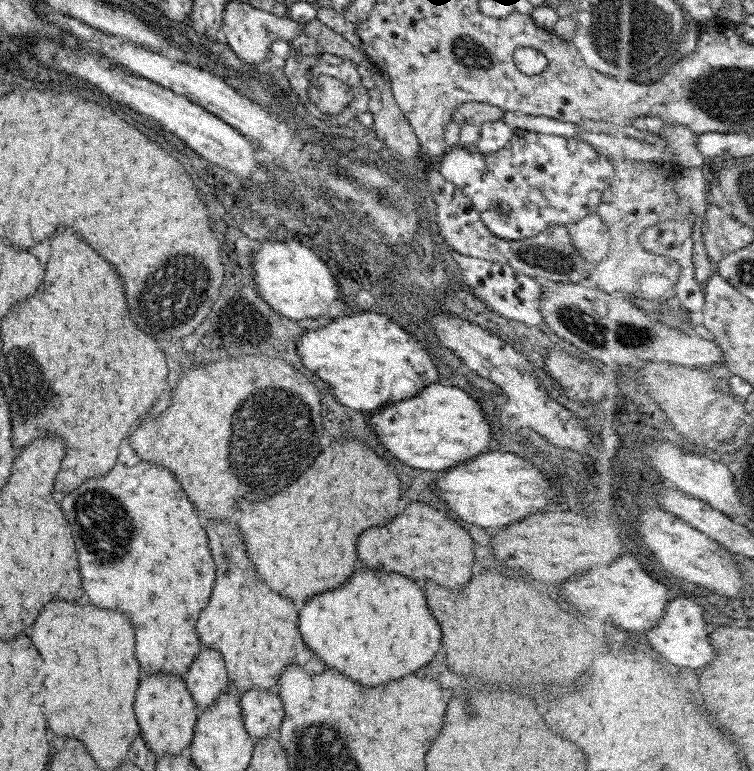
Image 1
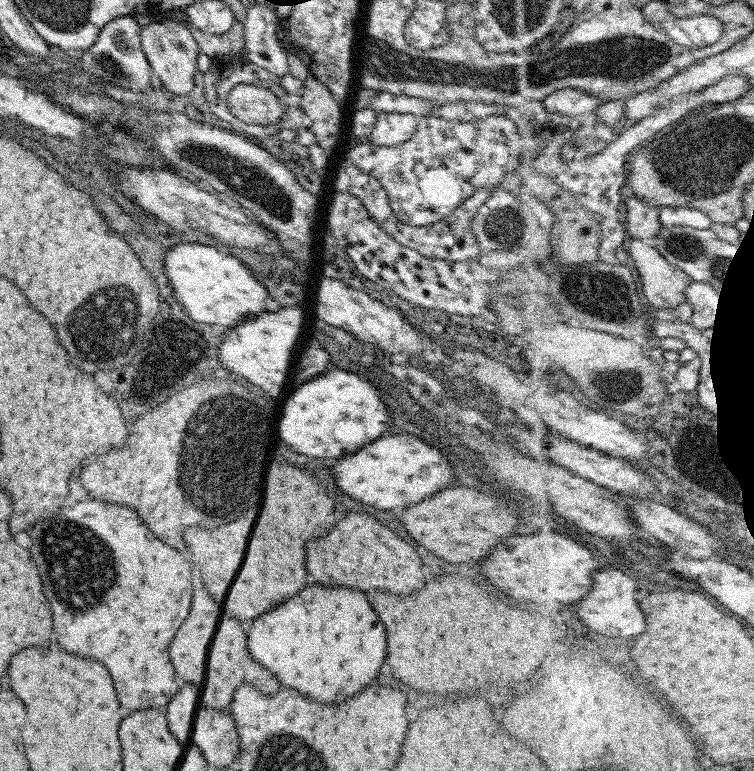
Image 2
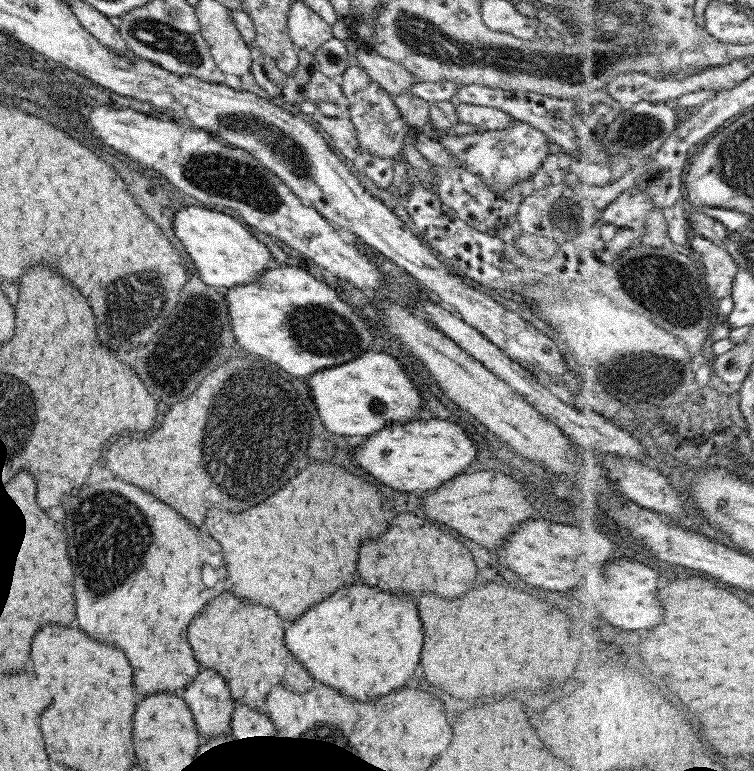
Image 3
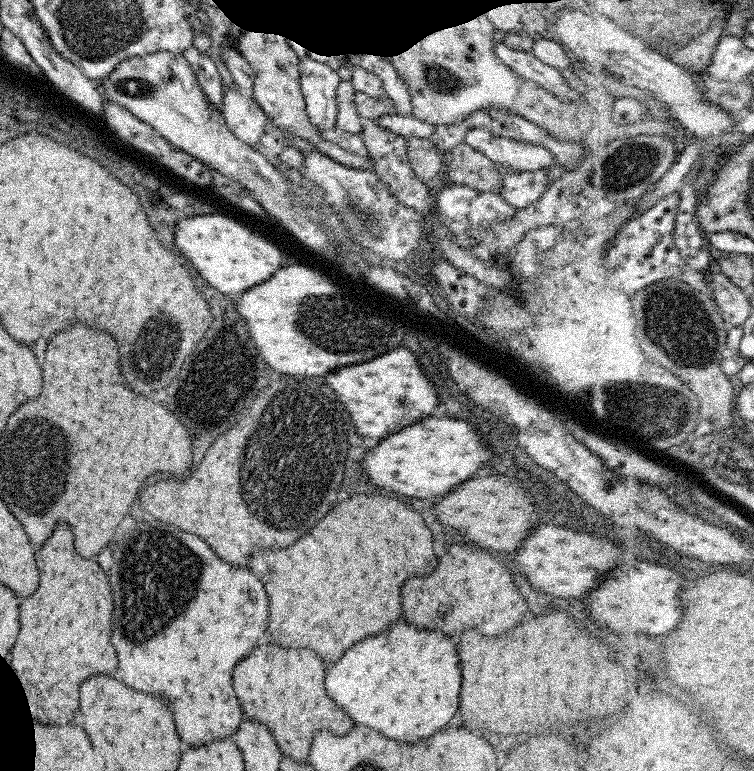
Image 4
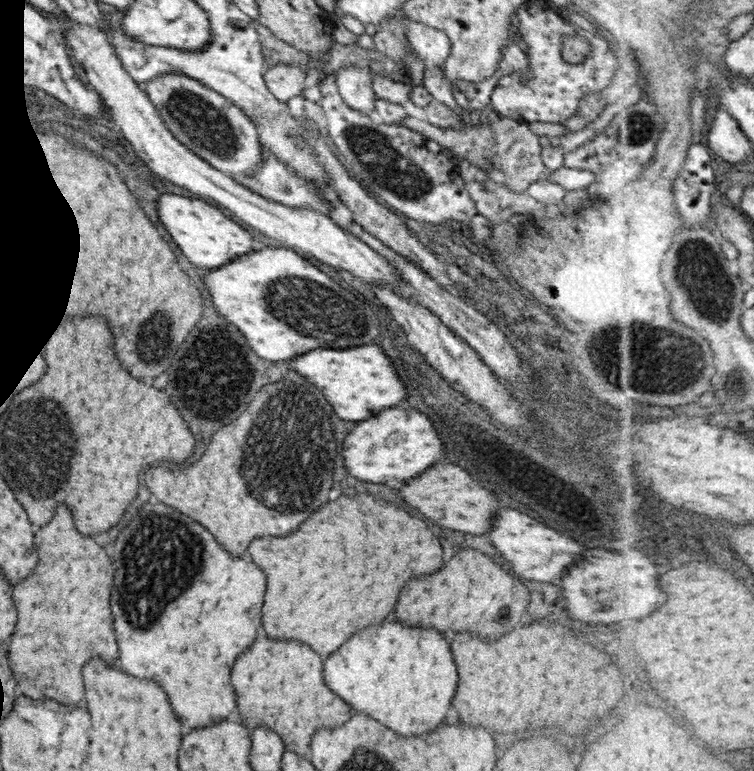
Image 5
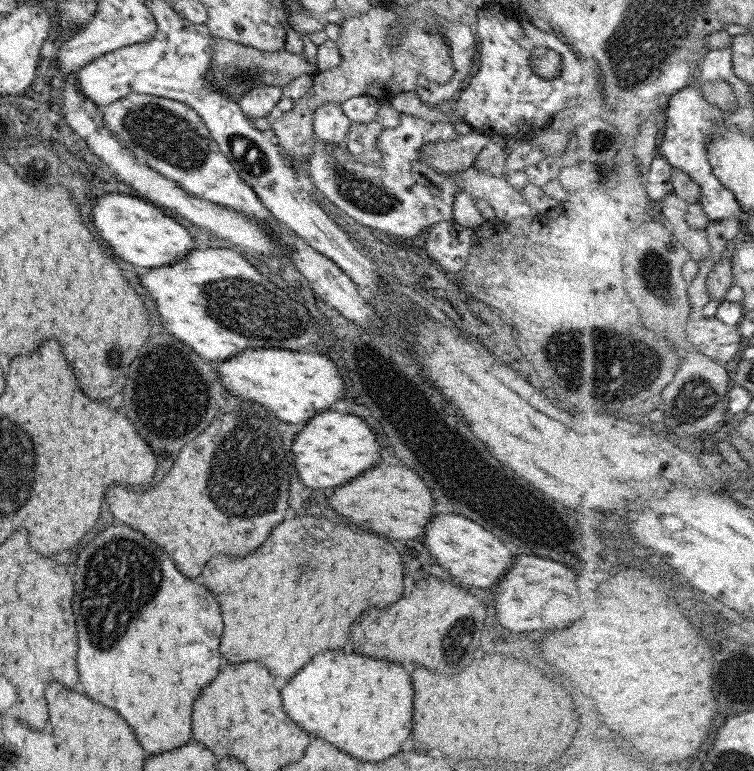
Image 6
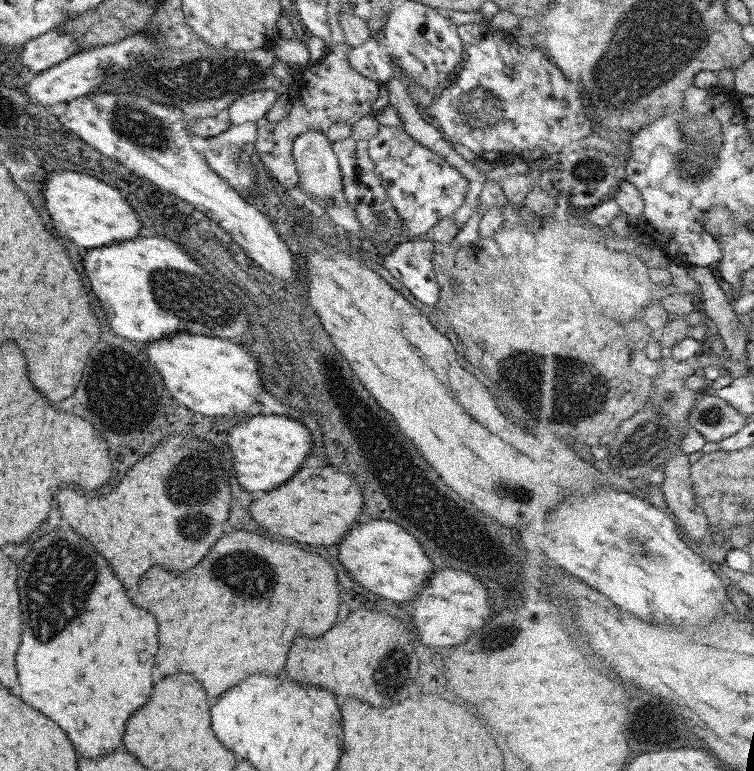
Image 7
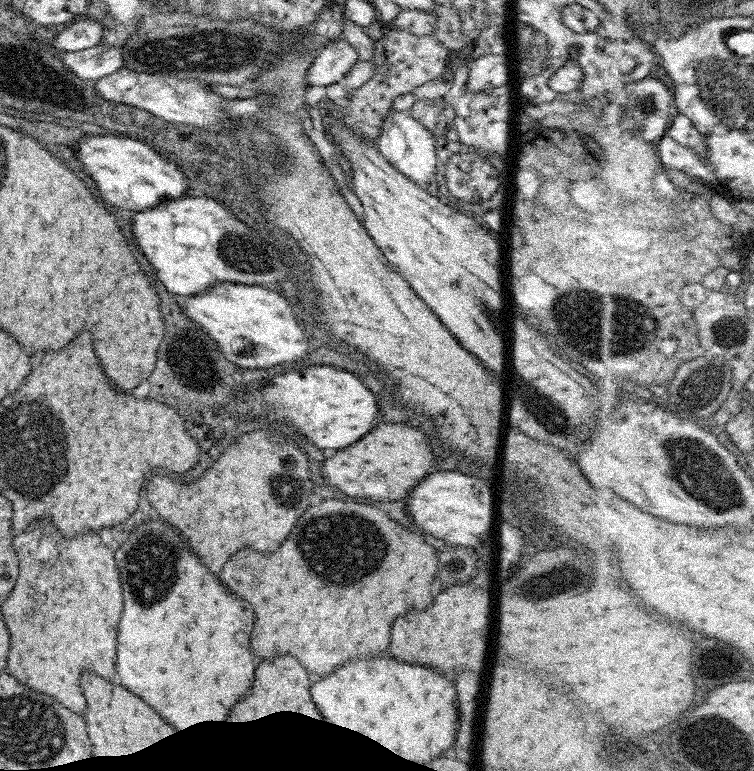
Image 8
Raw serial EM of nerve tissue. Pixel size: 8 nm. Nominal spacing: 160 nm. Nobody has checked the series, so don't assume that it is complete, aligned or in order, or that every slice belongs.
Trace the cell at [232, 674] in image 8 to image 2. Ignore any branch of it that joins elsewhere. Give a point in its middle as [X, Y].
[117, 595]

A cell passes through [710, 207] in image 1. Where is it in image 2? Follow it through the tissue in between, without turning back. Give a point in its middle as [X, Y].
[645, 222]

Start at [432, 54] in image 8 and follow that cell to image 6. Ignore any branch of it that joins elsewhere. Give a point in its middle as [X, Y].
[373, 65]

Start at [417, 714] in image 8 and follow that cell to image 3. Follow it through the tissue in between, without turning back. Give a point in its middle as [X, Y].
[361, 641]

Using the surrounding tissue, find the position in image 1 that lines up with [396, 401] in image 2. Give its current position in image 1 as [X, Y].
[474, 417]

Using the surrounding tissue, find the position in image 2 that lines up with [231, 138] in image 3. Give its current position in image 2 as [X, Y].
[192, 171]

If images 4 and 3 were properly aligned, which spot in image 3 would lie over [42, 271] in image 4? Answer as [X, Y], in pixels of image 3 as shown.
[13, 242]

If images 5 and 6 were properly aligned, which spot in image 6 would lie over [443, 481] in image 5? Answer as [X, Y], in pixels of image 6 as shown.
[404, 488]

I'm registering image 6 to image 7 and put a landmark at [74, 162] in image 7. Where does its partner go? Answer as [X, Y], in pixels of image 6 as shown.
[96, 178]

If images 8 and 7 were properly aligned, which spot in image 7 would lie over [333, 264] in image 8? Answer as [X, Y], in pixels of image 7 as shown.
[257, 307]

